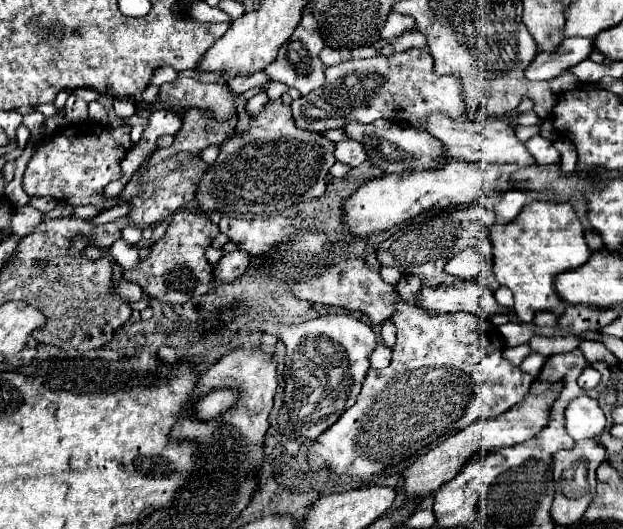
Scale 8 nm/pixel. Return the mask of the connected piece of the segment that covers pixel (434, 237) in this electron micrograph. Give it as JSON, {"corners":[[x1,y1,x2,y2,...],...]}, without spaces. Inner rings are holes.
{"corners":[[470,205,462,209,444,209,442,213,428,217,424,221,414,221,400,231,396,231,392,237,388,237,376,251,376,257,382,265,400,269,402,275,418,275,422,279,422,285,436,287,436,285,452,285,454,277,444,271,446,261,450,261,456,253,460,253,460,247,480,247,482,255,482,271,476,279,480,279,480,285,494,291,498,287,494,275,492,275,492,245,488,239,488,227,496,221,494,211,482,207,482,205]]}

